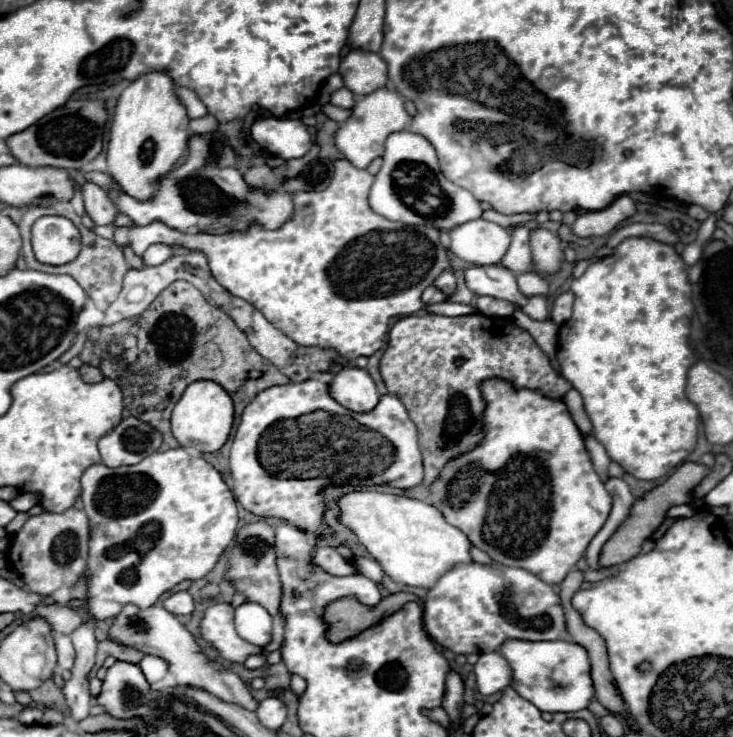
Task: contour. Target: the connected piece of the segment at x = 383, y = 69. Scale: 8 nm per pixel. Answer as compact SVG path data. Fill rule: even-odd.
M351 49L341 59L339 75L355 95L367 95L387 85L387 65L381 55L361 49Z

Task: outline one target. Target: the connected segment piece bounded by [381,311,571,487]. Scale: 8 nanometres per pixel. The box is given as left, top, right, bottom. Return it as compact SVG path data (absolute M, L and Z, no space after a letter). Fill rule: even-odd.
M423 311L417 315L401 317L389 331L389 343L381 357L381 375L387 385L387 391L401 399L409 417L417 425L419 449L425 467L423 483L427 487L439 477L441 469L451 459L469 453L483 441L485 437L483 411L487 403L481 393L481 383L485 379L503 379L509 381L515 389L533 389L549 399L563 399L565 393L571 389L571 385L567 385L567 379L555 373L549 357L539 349L533 337L525 329L517 327L511 317L493 319L481 313L471 313L463 317L445 317Z

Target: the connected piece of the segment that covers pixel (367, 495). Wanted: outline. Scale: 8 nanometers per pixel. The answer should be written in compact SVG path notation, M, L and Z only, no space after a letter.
M355 491L355 493L345 495L341 499L339 507L341 507L341 523L345 523L347 527L351 527L357 533L359 543L367 547L367 551L379 561L383 571L399 585L431 589L439 581L439 577L443 573L447 573L451 567L455 567L459 563L473 563L473 559L471 559L473 543L469 541L469 537L461 529L447 523L443 513L425 501L403 497L403 495Z

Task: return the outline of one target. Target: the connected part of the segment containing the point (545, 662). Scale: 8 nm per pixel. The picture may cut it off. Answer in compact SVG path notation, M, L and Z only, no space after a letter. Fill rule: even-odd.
M507 639L499 653L507 659L513 669L511 687L539 711L579 711L591 701L595 689L589 675L587 651L571 641L523 641Z

